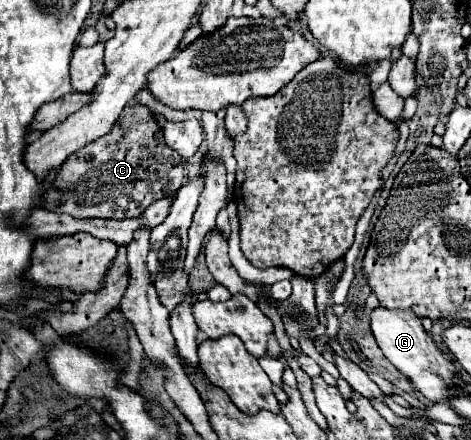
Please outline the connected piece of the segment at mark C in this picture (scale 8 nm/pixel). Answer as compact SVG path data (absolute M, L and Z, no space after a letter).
M130 100L118 122L112 126L110 134L82 146L82 150L76 150L54 174L50 182L50 188L42 196L42 208L52 212L64 212L74 218L134 218L140 216L152 202L160 198L170 198L182 184L184 184L184 160L178 152L166 146L162 128L156 122L154 114L138 104L136 100Z

